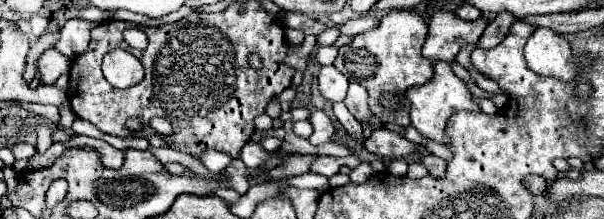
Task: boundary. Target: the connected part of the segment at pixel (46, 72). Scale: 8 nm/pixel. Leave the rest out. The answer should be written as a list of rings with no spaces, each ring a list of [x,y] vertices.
[[[48,49],[48,51],[42,53],[38,67],[40,67],[42,83],[52,85],[60,75],[68,73],[68,69],[70,69],[70,57],[62,55],[58,49]]]

